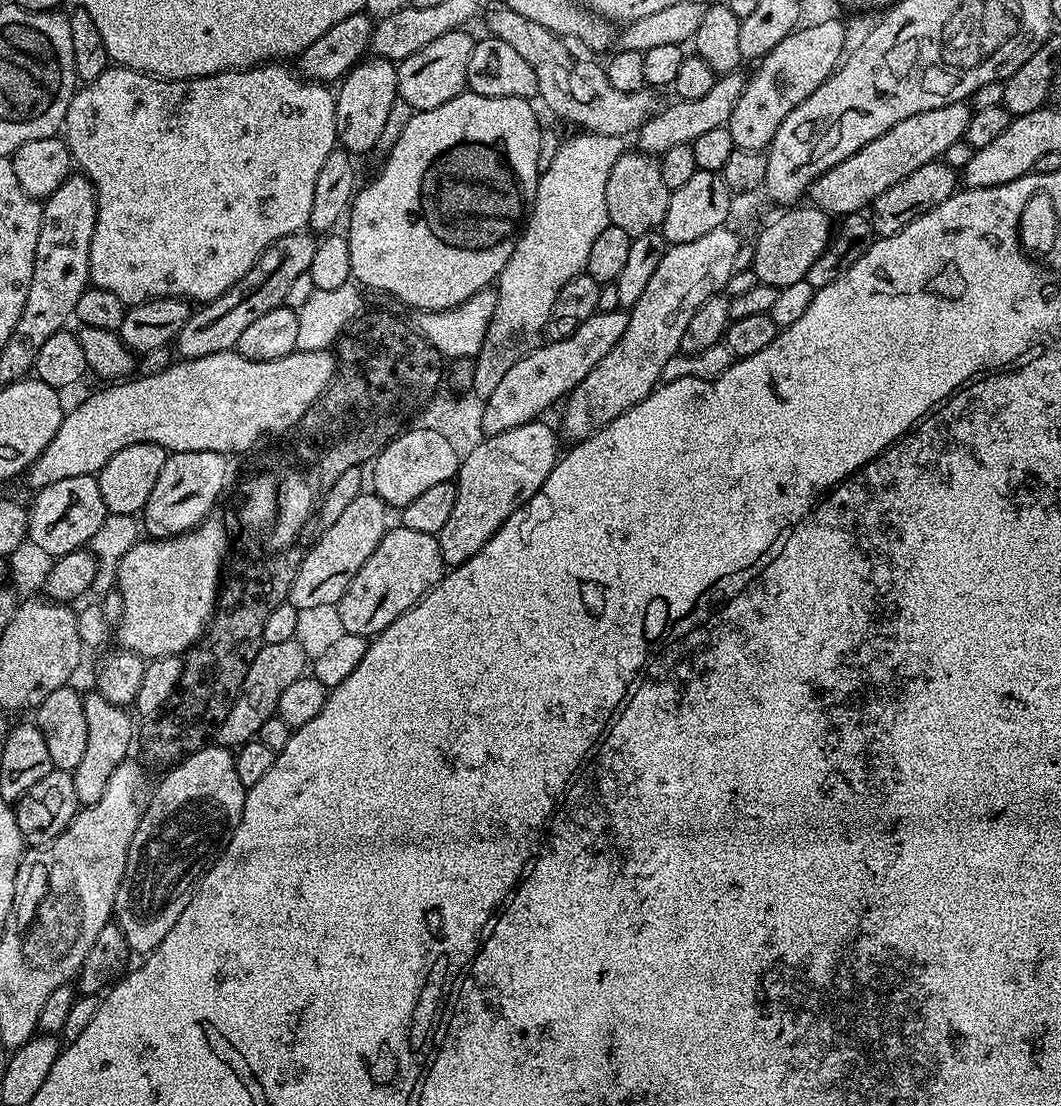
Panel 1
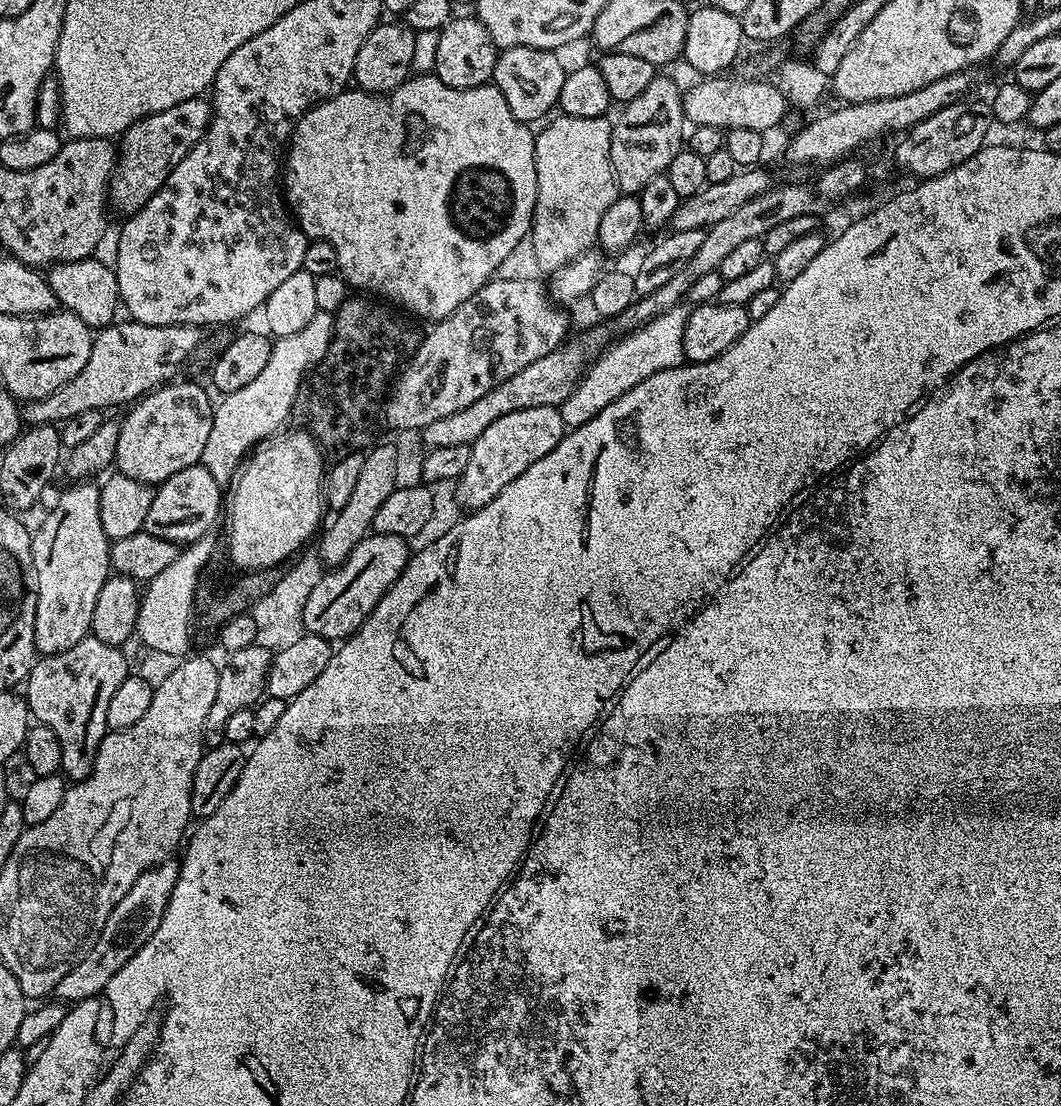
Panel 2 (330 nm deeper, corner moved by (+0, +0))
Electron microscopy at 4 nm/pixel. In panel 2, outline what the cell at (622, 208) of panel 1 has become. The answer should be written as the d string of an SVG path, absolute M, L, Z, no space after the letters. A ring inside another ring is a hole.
M658 74L638 94L638 98L623 105L620 117L615 117L610 138L610 162L614 170L616 187L624 194L638 194L654 178L667 173L674 154L682 150L686 140L684 97L670 77Z

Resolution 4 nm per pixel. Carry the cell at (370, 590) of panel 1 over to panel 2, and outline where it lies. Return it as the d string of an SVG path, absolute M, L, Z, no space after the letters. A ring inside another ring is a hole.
M369 534L336 568L325 571L321 580L306 599L304 626L311 635L329 642L343 642L353 636L366 622L366 618L378 606L378 602L394 586L394 582L408 565L409 541L394 534Z

